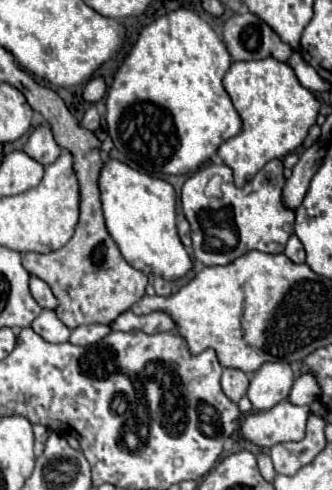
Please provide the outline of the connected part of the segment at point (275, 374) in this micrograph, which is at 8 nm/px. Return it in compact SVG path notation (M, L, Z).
M266 362L254 374L248 398L256 410L270 410L288 398L294 384L294 372L288 362Z

